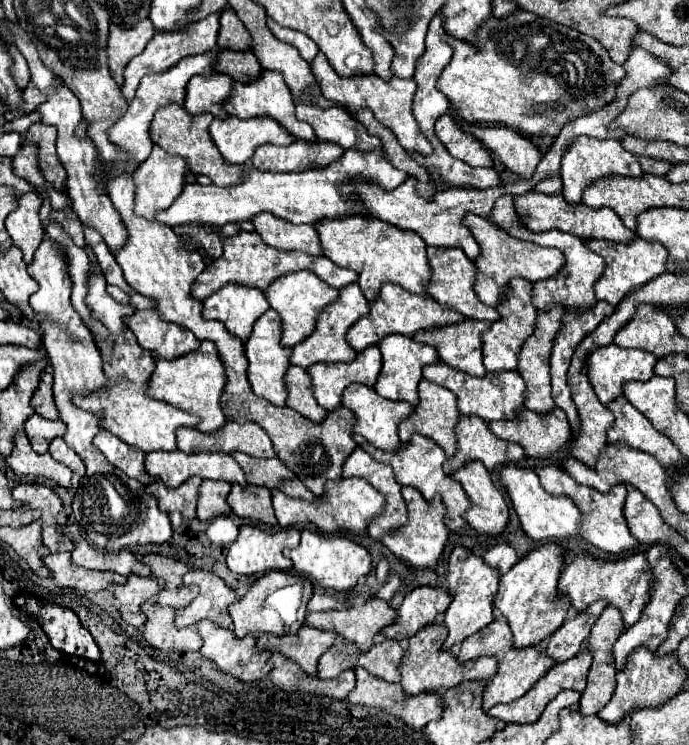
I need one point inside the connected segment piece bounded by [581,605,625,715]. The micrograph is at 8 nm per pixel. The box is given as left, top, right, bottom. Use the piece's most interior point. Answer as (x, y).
(601, 683)

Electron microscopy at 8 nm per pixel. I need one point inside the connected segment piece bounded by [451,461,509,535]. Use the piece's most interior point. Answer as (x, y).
(488, 512)

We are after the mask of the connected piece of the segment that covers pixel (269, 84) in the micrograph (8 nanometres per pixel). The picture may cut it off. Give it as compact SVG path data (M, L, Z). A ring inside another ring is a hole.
M261 71L259 79L255 79L255 81L251 81L251 83L239 83L239 81L235 81L235 85L233 85L233 89L231 89L231 97L225 99L223 109L225 109L229 115L235 115L235 117L239 117L239 119L251 119L251 117L261 117L261 115L273 117L275 121L279 121L279 123L281 123L291 135L295 135L297 139L317 141L317 139L315 139L315 133L313 133L313 129L311 129L311 125L307 125L307 123L303 123L303 121L297 121L293 95L291 95L289 87L285 85L283 75L277 73L277 71Z

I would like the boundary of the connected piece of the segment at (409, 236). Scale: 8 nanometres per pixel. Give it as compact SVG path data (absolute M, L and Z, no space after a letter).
M351 215L347 219L321 219L315 223L315 231L321 241L323 255L339 267L349 267L359 273L357 285L367 301L379 295L381 283L397 283L411 293L425 293L425 281L431 279L427 265L425 243L413 231L403 231L391 223L375 217Z

